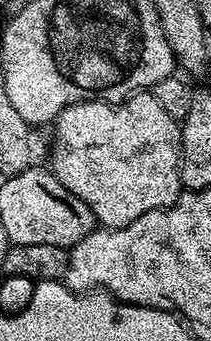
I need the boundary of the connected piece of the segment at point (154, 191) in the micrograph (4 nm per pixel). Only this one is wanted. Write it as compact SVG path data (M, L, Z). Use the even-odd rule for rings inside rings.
M137 92L131 98L119 103L102 102L99 100L78 100L73 106L65 106L56 116L54 123L56 129L56 143L52 146L52 163L50 169L55 174L56 179L70 192L74 192L74 196L78 196L78 200L82 200L82 204L86 204L86 208L90 208L90 212L96 217L97 223L104 228L115 228L125 226L134 220L138 220L138 216L142 216L151 210L163 210L165 206L172 206L180 199L182 193L182 159L180 156L180 127L177 119L173 118L170 112L166 112L166 108L162 108L162 104L158 104L155 93Z

